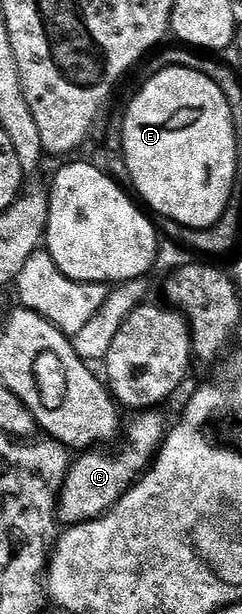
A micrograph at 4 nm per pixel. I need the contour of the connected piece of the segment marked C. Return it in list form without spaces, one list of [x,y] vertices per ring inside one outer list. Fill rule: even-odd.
[[[160,408],[147,409],[136,414],[133,422],[128,422],[127,433],[133,442],[118,453],[105,451],[85,451],[72,462],[67,479],[61,488],[61,498],[57,501],[57,515],[62,526],[82,525],[99,519],[129,489],[137,484],[139,478],[152,466],[156,456],[165,444],[167,424]]]

